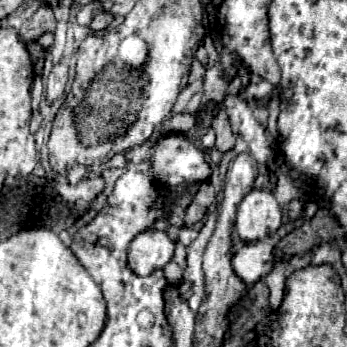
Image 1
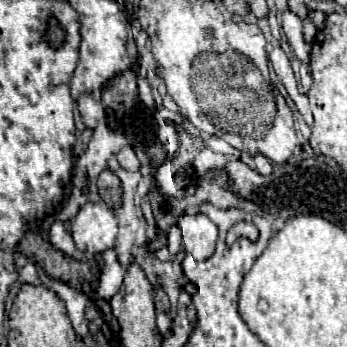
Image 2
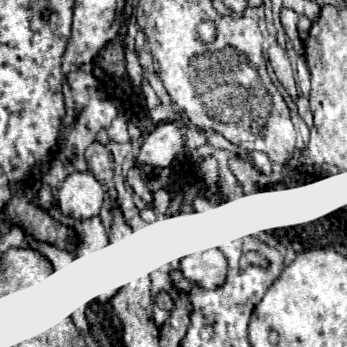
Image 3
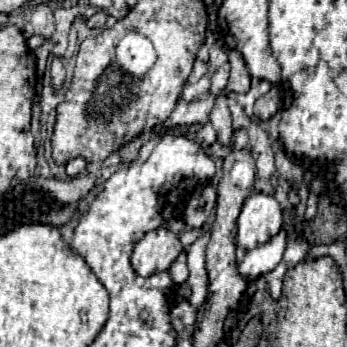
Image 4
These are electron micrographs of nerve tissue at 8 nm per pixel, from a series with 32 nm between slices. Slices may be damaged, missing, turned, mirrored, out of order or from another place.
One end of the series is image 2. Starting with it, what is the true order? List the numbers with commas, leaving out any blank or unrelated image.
2, 3, 1, 4

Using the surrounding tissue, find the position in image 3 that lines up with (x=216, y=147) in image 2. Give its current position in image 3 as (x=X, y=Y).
(x=212, y=142)

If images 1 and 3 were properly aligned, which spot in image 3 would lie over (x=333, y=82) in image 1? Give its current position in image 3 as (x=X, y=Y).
(x=9, y=72)

